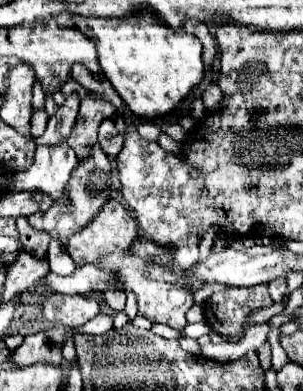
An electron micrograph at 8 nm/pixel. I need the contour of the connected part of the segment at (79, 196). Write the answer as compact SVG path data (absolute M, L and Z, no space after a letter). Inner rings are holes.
M96 143L94 149L90 151L90 157L86 157L86 161L78 163L78 169L74 169L72 179L66 183L66 201L60 203L56 201L48 211L38 211L34 215L28 217L28 221L32 223L34 229L42 229L48 231L54 239L68 239L70 235L82 231L88 221L92 221L98 215L98 209L102 209L102 205L110 199L110 183L94 183L92 177L96 171L108 173L110 171L110 159L106 157L106 153L100 149L100 145Z

